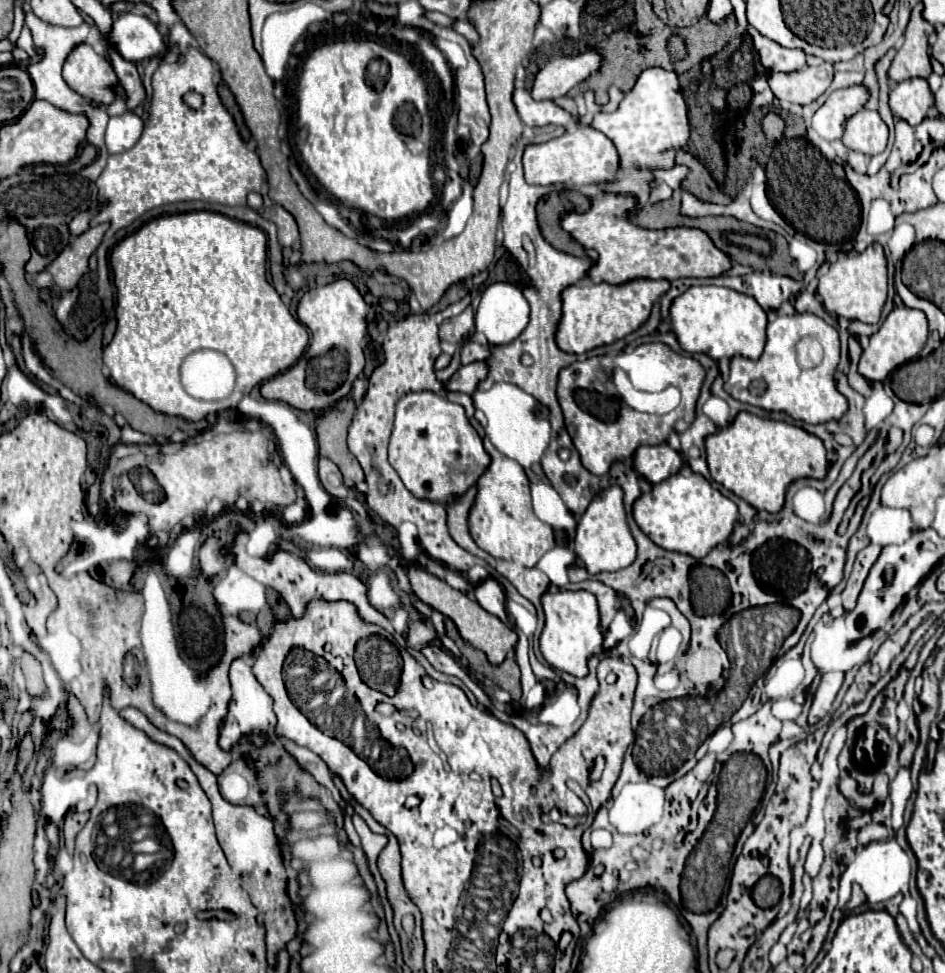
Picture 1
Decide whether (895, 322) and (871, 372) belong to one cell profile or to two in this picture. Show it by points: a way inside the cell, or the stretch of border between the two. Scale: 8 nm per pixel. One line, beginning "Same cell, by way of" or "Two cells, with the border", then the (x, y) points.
Same cell, by way of (874, 375)

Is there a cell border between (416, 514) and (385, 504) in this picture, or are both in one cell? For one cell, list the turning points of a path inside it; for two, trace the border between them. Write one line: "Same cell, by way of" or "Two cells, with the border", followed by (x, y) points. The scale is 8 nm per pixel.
Same cell, by way of (414, 517)

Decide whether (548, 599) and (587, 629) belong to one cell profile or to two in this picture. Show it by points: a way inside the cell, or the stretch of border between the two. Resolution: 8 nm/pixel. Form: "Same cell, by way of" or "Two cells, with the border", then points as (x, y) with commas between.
Same cell, by way of (552, 616), (564, 630)

